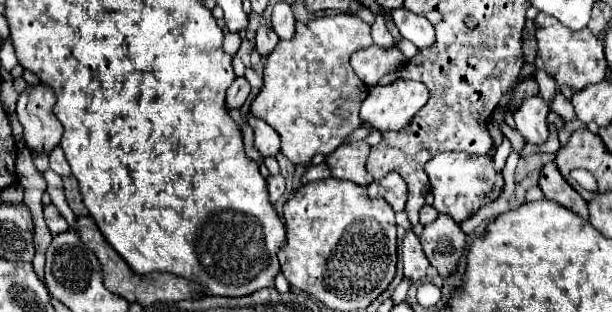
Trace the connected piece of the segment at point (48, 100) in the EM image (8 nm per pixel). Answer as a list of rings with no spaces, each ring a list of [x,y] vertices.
[[[29,86],[17,98],[17,116],[25,128],[25,142],[33,152],[49,154],[63,136],[63,126],[53,114],[55,92],[51,86]]]

